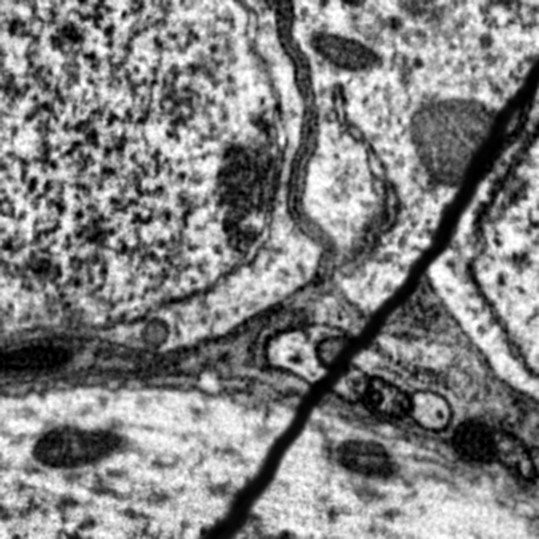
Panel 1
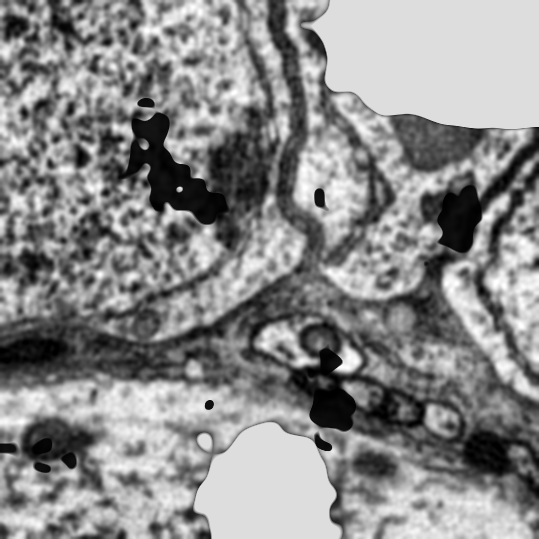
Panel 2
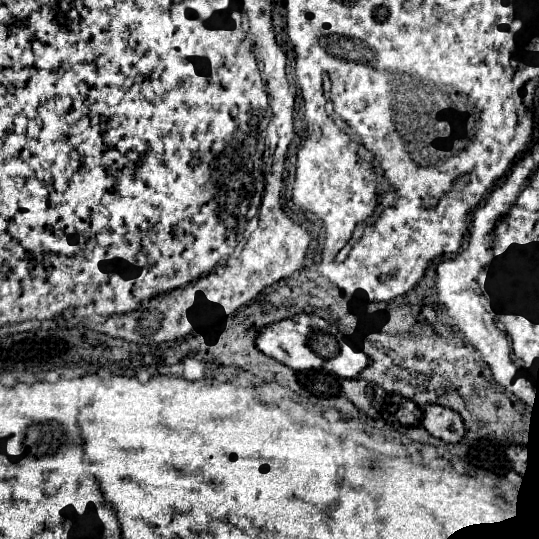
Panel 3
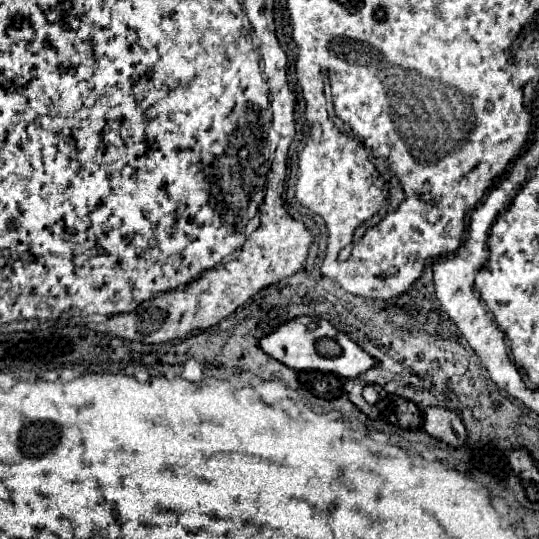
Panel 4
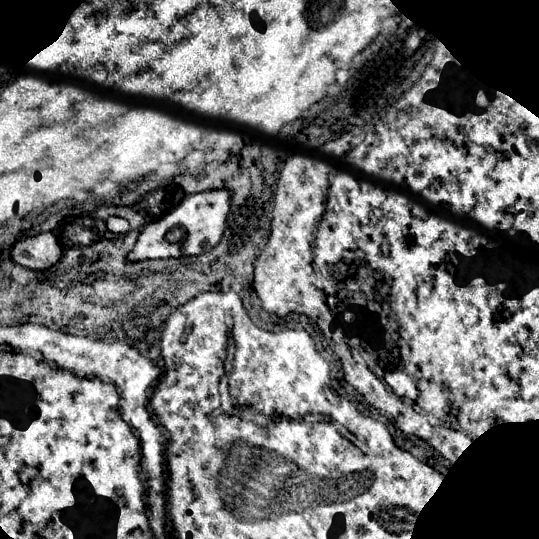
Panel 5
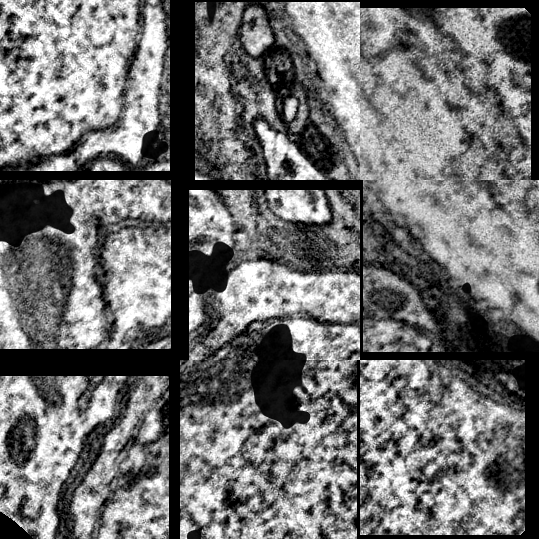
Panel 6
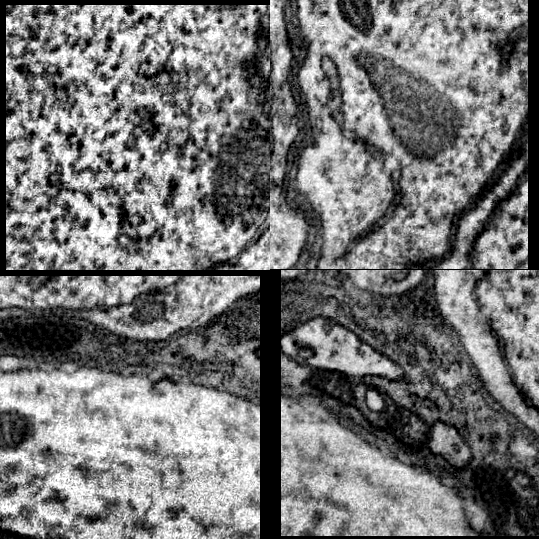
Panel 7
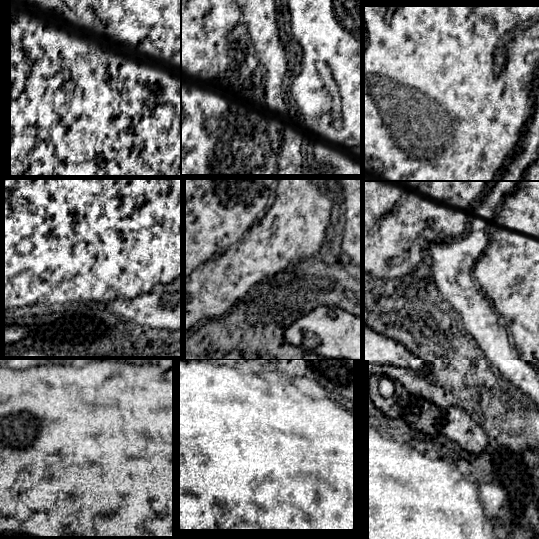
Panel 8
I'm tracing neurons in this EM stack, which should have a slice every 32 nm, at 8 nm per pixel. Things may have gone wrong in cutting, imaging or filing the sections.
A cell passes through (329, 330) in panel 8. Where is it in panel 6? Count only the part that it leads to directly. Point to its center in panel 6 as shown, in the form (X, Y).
(294, 195)

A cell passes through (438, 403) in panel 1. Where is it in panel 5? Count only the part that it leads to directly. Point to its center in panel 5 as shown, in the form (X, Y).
(43, 250)

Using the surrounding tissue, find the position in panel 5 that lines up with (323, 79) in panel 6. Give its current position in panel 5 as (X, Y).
(92, 184)

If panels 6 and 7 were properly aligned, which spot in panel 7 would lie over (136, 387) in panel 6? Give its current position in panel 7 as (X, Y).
(294, 113)

